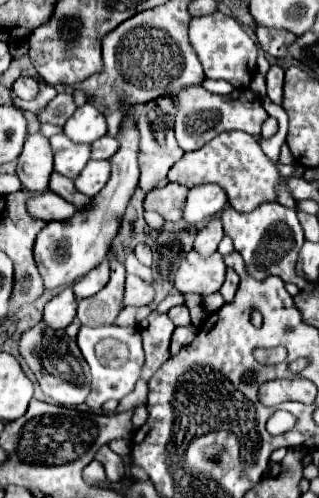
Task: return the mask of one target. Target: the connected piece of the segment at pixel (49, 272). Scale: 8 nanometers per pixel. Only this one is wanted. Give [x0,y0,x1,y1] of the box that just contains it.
[34,116,140,290]

